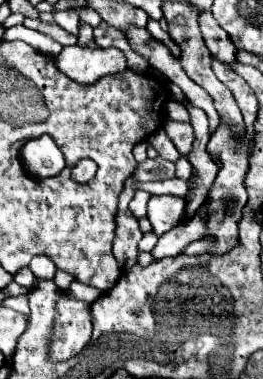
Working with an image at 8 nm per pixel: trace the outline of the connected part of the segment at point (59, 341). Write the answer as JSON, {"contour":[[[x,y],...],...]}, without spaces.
{"contour":[[[63,292],[63,299],[57,303],[57,329],[51,345],[51,357],[53,361],[65,361],[65,353],[79,353],[91,339],[91,311],[89,305],[83,301],[75,301],[68,297],[67,292]]]}

